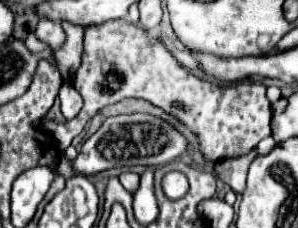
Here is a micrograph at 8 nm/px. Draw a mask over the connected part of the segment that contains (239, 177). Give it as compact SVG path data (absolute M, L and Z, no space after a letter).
M252 150L250 154L246 156L236 156L236 158L230 158L230 160L220 160L214 164L214 170L218 174L218 178L228 184L234 192L242 192L246 188L246 172L248 172L248 166L252 164L252 160L256 158L258 154Z

